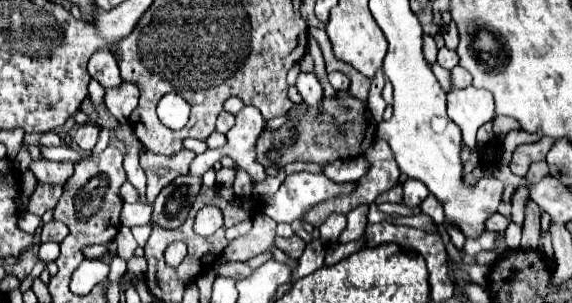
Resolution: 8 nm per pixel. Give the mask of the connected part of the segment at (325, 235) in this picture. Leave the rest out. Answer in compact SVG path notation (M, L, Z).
M333 213L321 227L319 227L319 239L329 247L329 245L335 245L339 235L345 231L347 227L347 217L345 215L339 215L339 213Z

